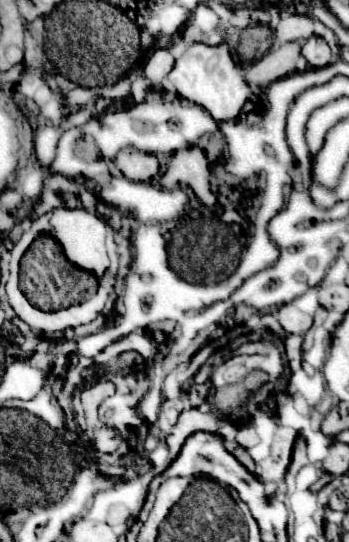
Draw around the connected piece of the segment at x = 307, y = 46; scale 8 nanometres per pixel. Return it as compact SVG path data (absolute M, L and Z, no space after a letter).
M311 36L309 40L305 40L303 44L303 56L307 58L309 66L313 68L321 68L327 66L331 62L331 48L325 42L325 38L321 36Z

